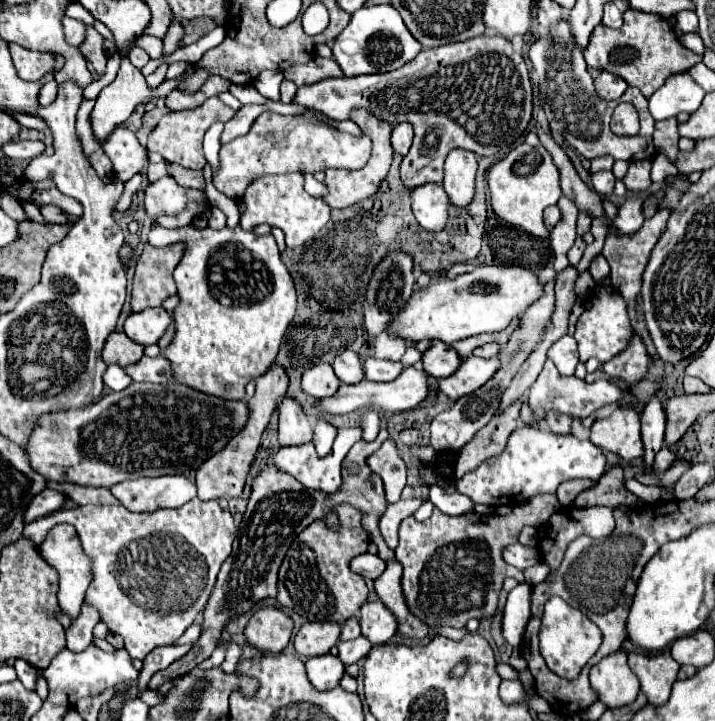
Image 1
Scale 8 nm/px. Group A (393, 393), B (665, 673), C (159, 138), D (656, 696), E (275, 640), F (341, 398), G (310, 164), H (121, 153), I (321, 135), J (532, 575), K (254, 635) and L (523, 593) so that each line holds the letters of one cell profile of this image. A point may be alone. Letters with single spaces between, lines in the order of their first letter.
A F
B D
C
E K
G I
H
J
L

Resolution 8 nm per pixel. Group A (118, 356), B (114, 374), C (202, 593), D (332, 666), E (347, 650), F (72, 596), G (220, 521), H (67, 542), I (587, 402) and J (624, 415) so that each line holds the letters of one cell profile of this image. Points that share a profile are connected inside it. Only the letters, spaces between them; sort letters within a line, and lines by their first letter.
A
B
C G
D
E
F H
I
J

